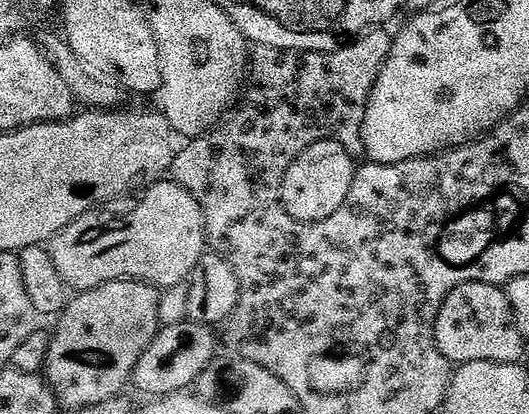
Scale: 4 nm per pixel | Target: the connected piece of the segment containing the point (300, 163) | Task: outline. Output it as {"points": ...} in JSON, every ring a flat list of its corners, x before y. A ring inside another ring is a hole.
{"points":[[321,139,293,159,282,174,281,204,289,216,301,223,321,223,330,219,342,207,353,187,357,168,350,148,336,139]]}

